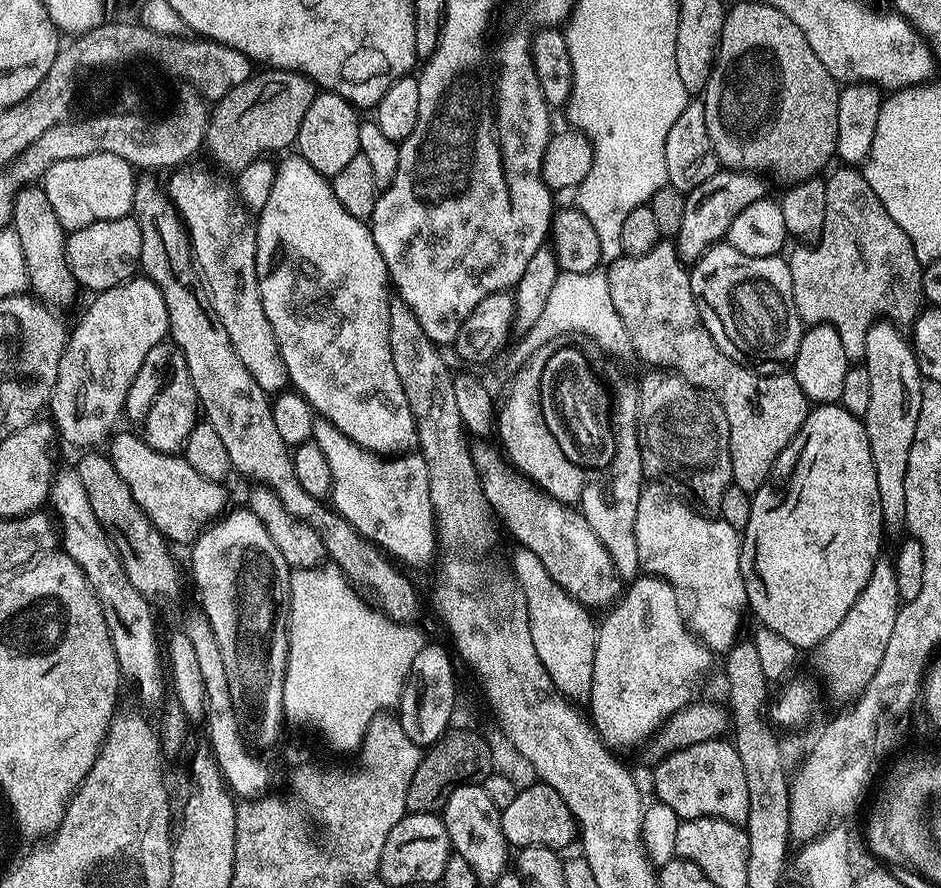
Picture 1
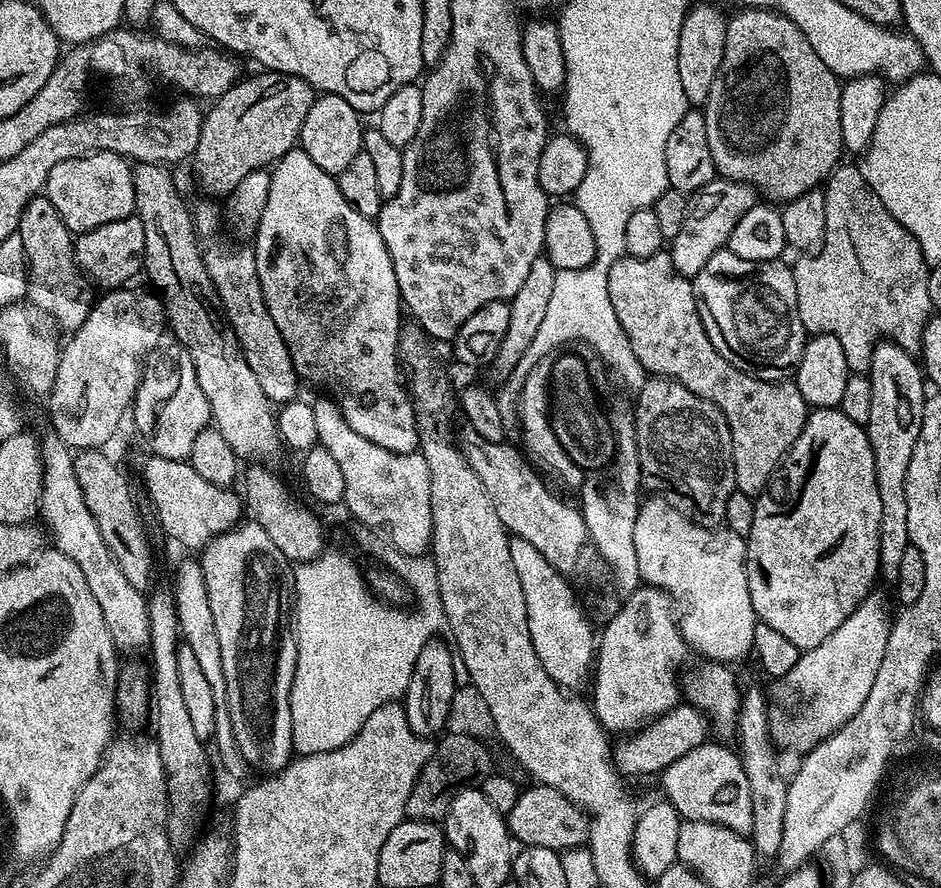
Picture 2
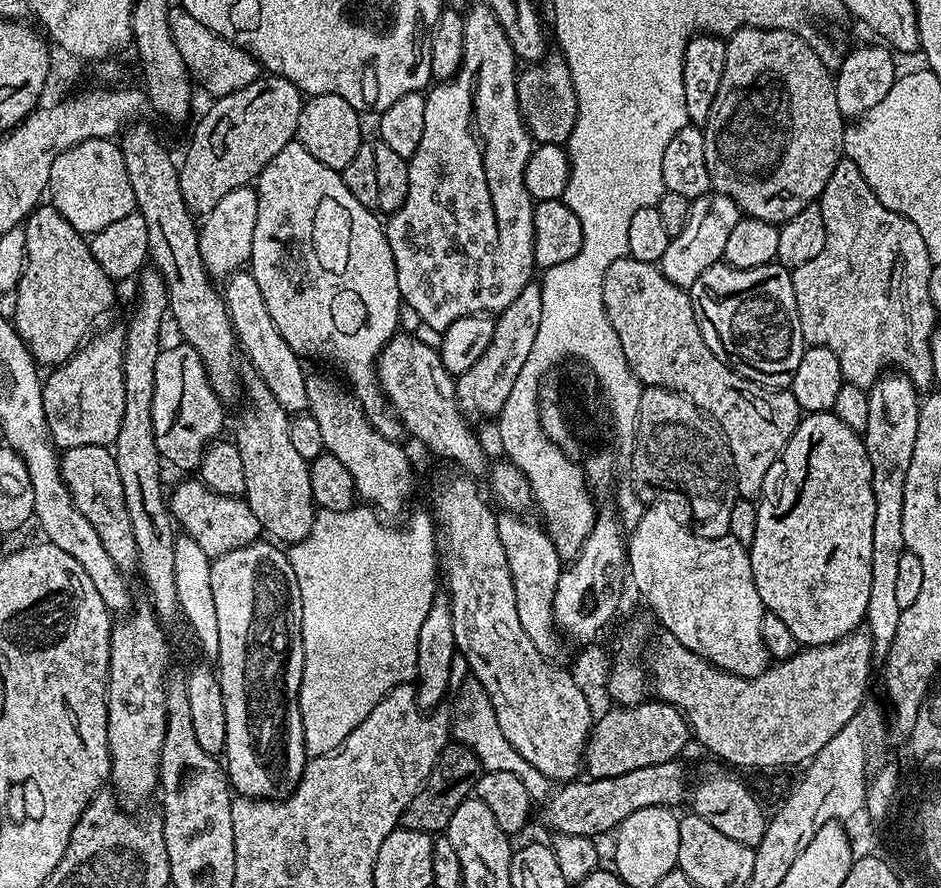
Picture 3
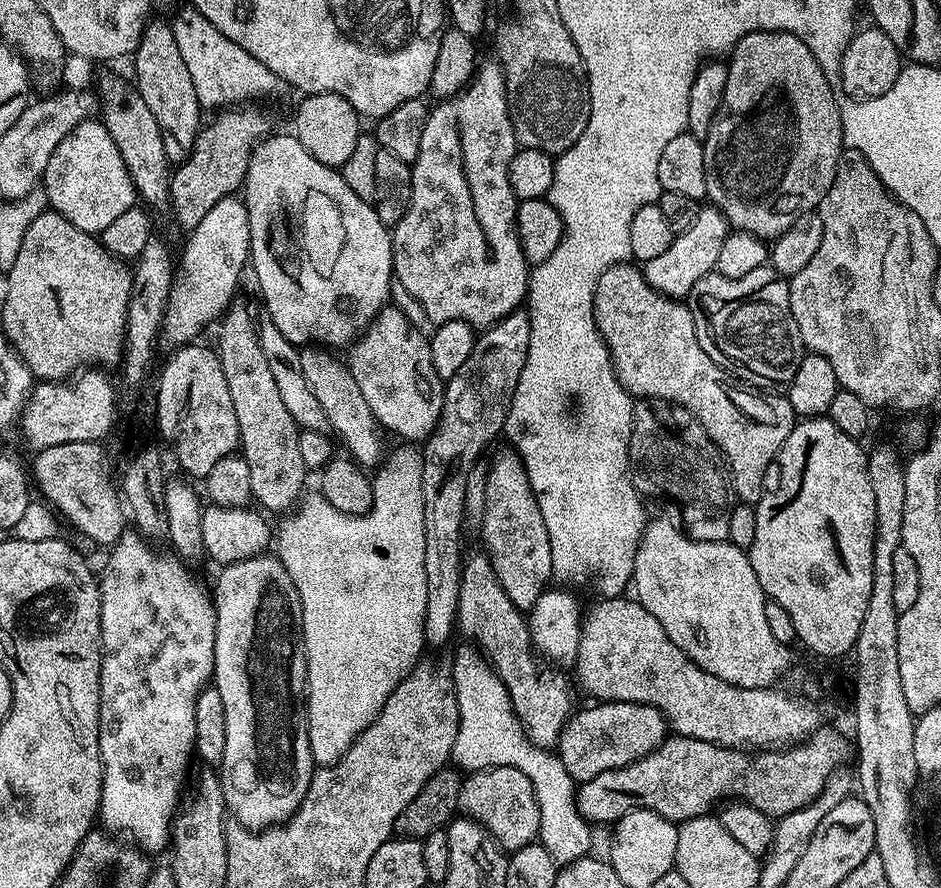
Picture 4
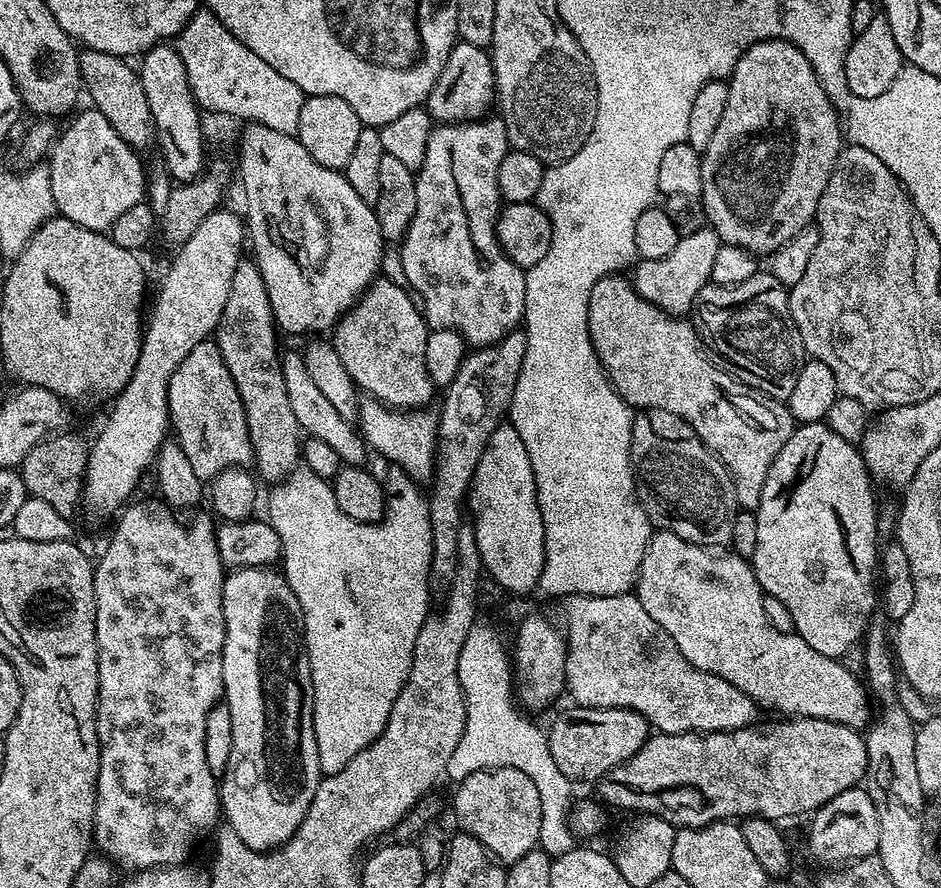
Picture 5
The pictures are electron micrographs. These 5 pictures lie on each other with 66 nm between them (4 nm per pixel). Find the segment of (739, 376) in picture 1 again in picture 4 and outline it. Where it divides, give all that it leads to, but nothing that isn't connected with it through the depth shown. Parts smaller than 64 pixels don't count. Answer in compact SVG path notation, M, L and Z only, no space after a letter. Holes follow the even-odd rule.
M635 263L610 266L598 278L594 318L608 347L616 380L623 388L633 398L668 400L697 416L728 462L737 497L745 504L759 504L766 491L764 479L768 476L768 467L771 464L773 467L786 438L790 438L798 423L787 395L773 395L776 397L772 404L766 405L756 420L748 416L747 410L739 408L728 393L728 387L734 384L733 377L702 350L687 303L656 292Z

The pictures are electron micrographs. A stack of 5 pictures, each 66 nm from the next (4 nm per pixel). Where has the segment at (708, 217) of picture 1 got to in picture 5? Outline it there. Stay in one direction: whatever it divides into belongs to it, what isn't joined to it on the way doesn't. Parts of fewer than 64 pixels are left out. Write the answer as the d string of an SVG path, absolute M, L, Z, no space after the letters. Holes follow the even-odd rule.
M711 226L689 236L681 236L678 246L674 246L674 250L666 254L666 258L640 260L634 268L636 276L631 277L632 285L638 294L642 294L642 298L646 298L646 302L658 306L672 316L683 317L691 313L692 303L696 301L705 284L711 281L714 254L718 254L720 245L718 234Z

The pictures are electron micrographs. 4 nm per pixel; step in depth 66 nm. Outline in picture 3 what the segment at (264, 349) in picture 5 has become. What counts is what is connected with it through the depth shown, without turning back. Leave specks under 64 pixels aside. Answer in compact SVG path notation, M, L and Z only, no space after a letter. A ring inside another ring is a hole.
M250 366L242 372L242 400L248 403L248 409L240 416L234 443L242 454L242 466L246 470L243 499L248 501L254 518L258 518L267 535L269 532L273 536L269 536L273 541L291 546L308 537L318 511L312 503L309 461L303 460L290 442L290 414L278 406L278 398L270 394L270 386L266 386Z

